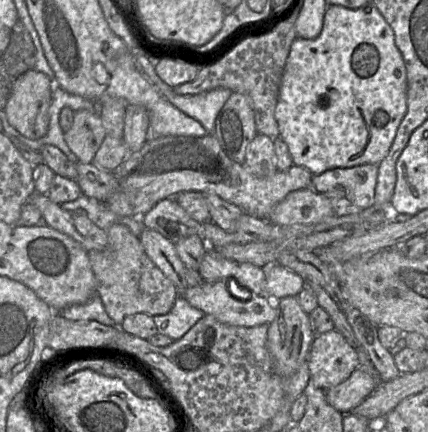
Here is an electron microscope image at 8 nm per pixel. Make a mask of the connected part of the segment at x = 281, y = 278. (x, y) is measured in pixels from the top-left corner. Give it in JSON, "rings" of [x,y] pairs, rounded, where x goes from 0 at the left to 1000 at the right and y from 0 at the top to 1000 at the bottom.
{"rings":[[[633,611],[621,620],[617,683],[636,697],[668,685],[694,685],[713,662],[713,650],[699,634],[654,611]]]}

